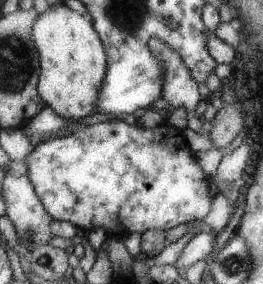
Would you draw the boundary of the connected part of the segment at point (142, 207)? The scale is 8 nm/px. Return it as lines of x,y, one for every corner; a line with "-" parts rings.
115,118
83,127
76,133
39,139
27,153
26,175
52,220
70,222
85,233
102,228
107,236
125,237
149,229
167,231
178,224
202,219
210,209
209,179
185,144
181,130
166,122
147,129
129,118

